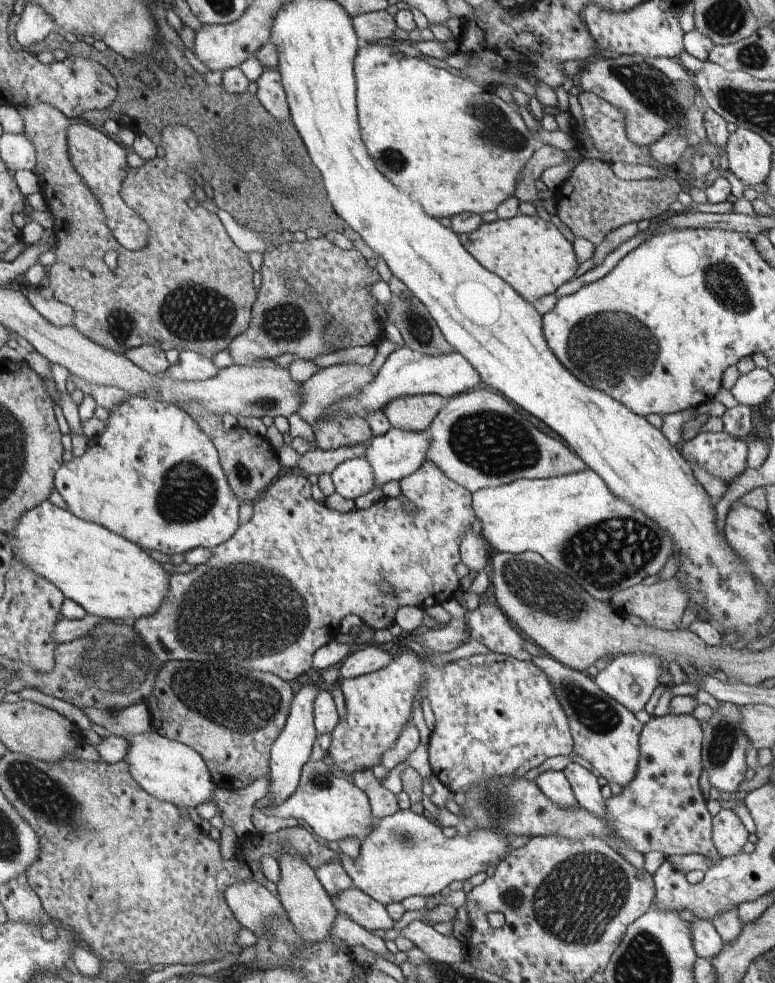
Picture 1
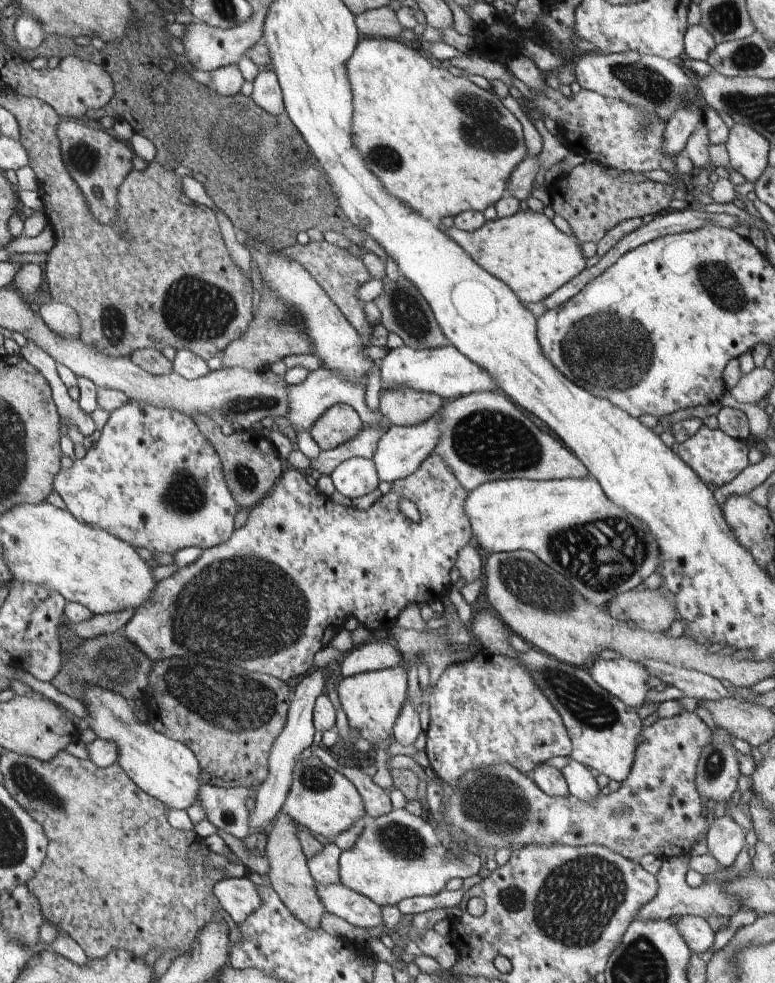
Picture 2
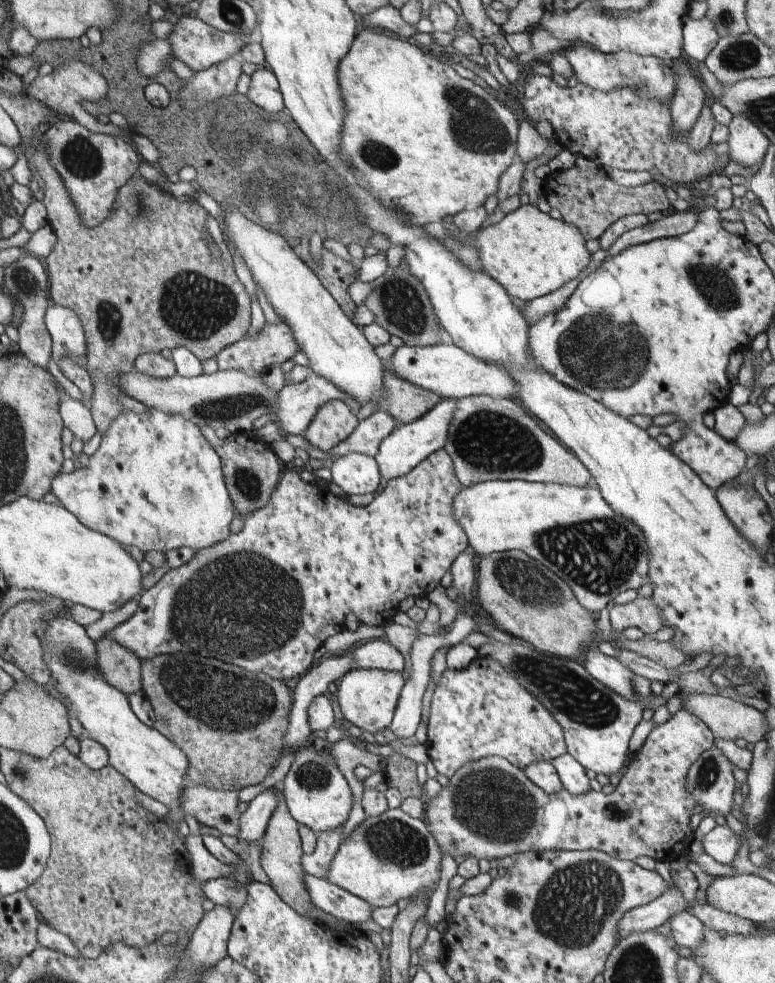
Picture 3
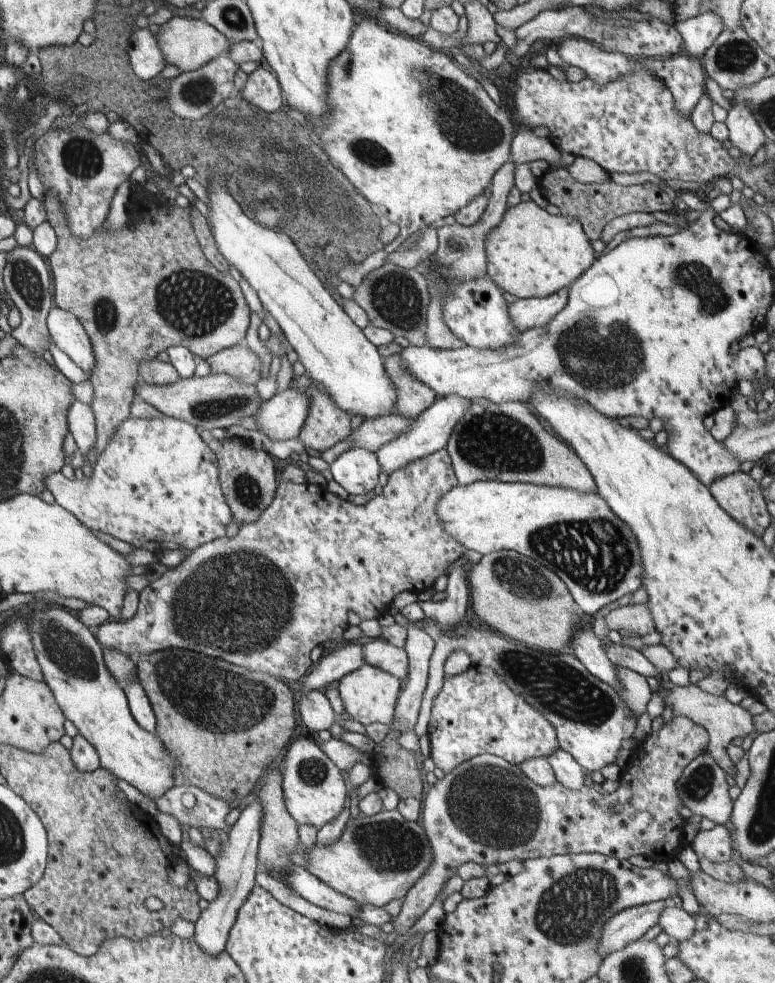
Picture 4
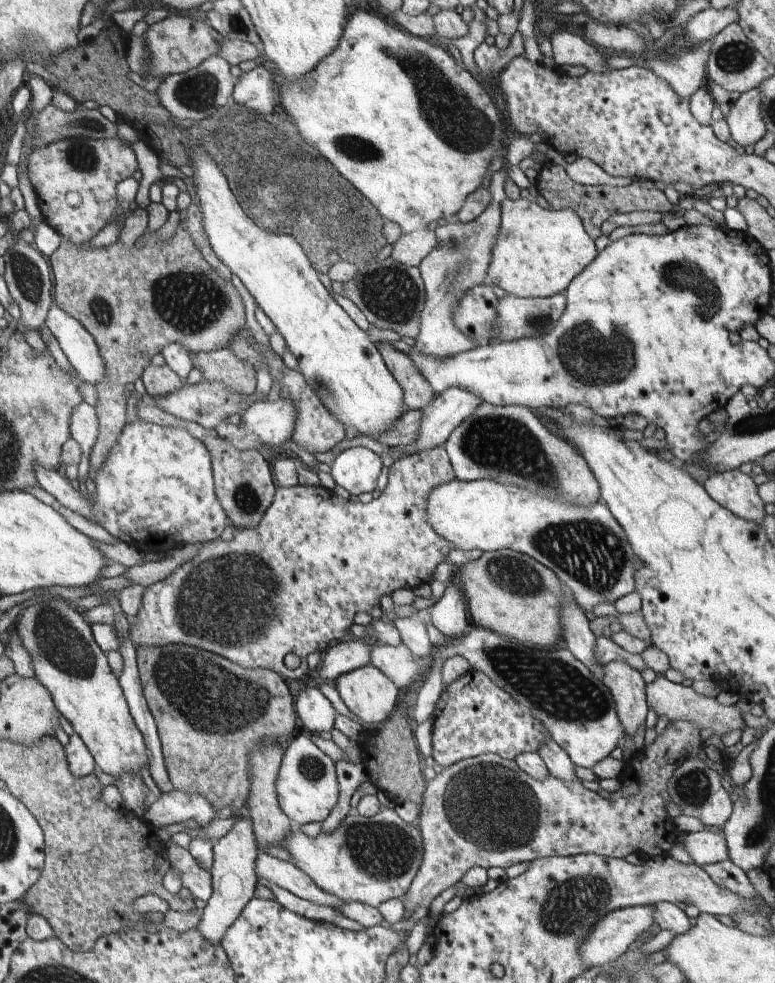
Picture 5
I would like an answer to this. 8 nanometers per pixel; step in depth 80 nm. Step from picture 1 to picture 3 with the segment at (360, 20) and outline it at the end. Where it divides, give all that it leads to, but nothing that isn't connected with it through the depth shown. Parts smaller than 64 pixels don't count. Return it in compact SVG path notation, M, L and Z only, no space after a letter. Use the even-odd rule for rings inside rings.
M390 4L363 17L363 29L385 30L399 37L410 37L418 32L416 25L407 23L402 18L401 10Z

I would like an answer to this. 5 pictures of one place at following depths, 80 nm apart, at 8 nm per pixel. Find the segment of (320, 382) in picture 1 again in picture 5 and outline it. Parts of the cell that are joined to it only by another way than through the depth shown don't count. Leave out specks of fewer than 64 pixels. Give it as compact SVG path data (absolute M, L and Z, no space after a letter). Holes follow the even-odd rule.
M286 399L274 403L256 401L241 416L238 425L246 432L256 434L262 444L280 447L293 436L295 425L295 408Z

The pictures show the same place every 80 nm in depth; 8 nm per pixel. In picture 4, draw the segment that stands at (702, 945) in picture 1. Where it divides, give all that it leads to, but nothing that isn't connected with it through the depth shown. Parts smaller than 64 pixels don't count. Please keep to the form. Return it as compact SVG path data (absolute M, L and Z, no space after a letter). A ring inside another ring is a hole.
M667 904L662 909L658 923L671 936L673 942L688 940L694 934L695 917L680 904Z

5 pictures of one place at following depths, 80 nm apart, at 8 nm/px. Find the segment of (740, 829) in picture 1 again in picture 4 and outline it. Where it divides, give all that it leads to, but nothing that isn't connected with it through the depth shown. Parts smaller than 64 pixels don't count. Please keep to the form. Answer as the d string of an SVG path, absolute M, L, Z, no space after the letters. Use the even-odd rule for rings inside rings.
M716 825L711 830L698 831L691 841L690 846L700 859L708 859L711 863L731 862L733 846L731 845L731 834L724 825Z

